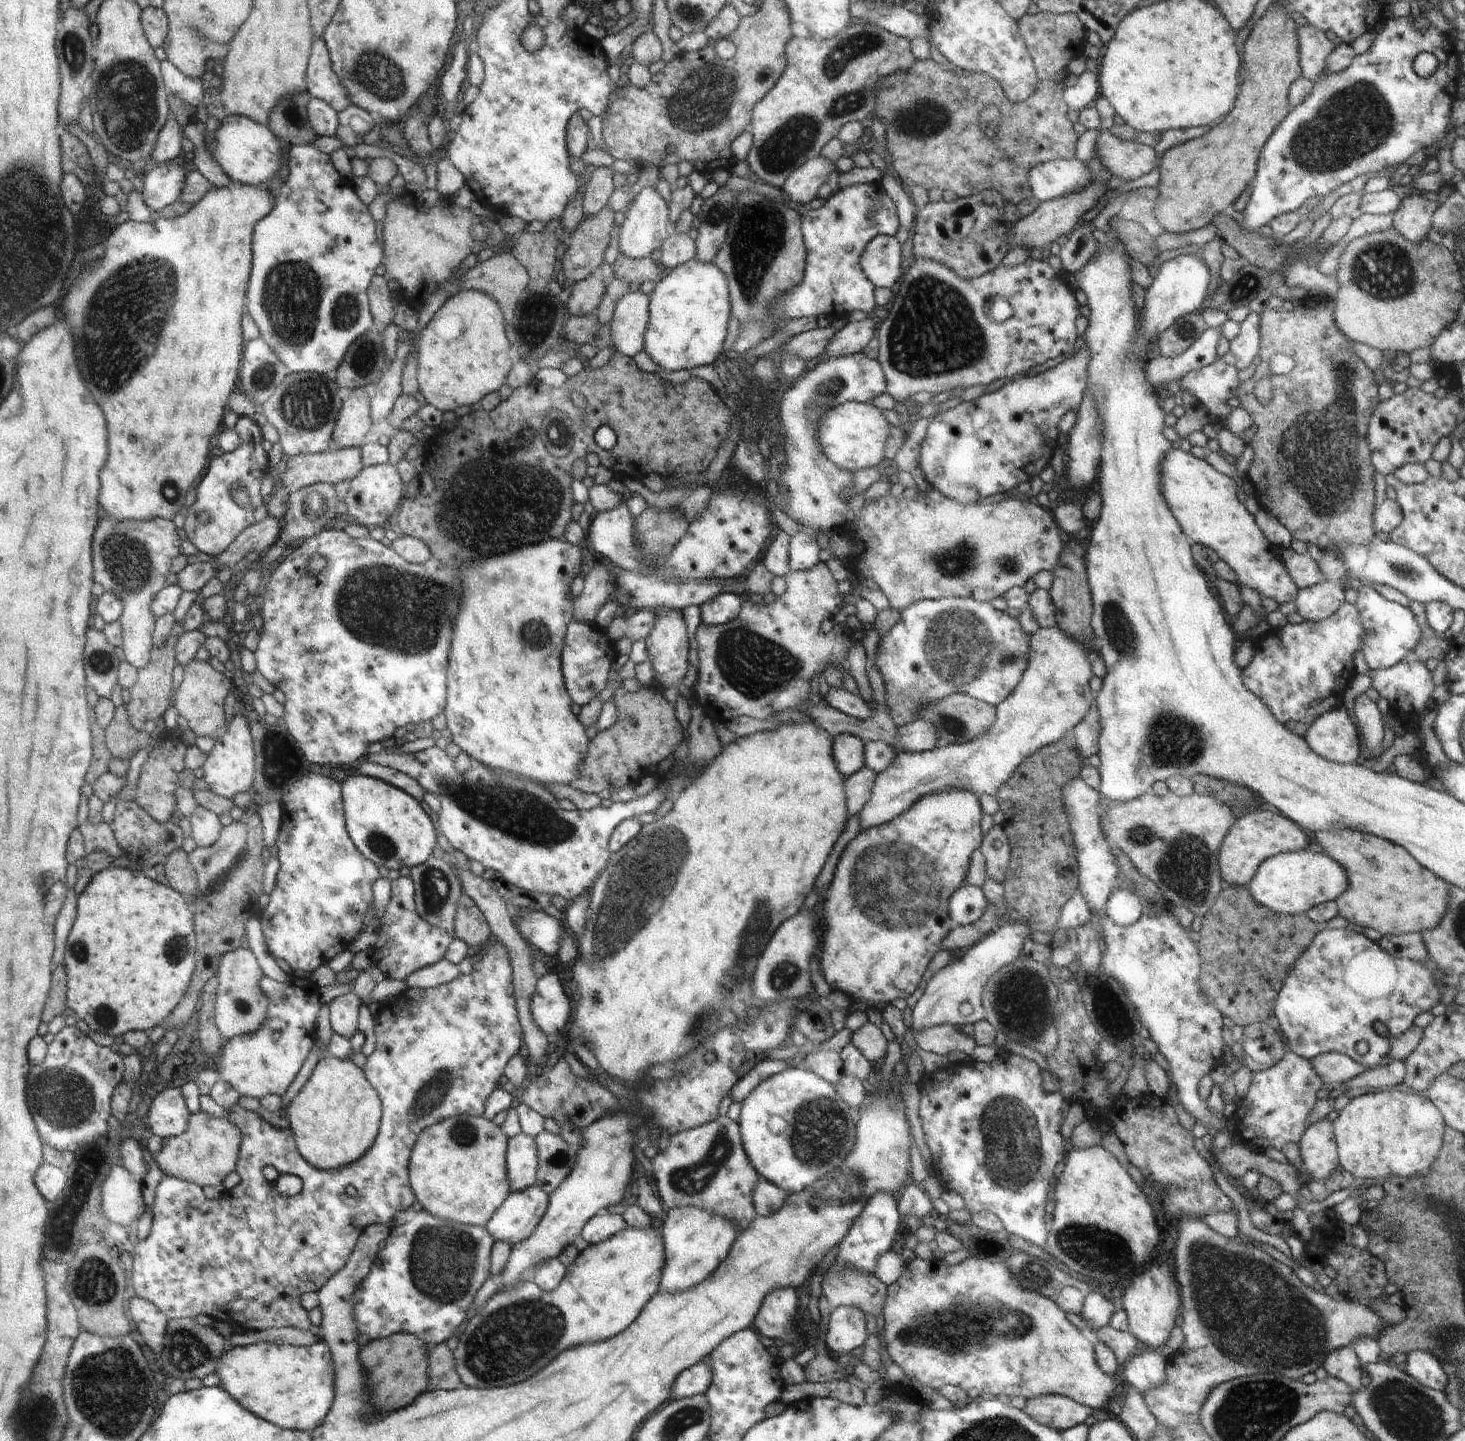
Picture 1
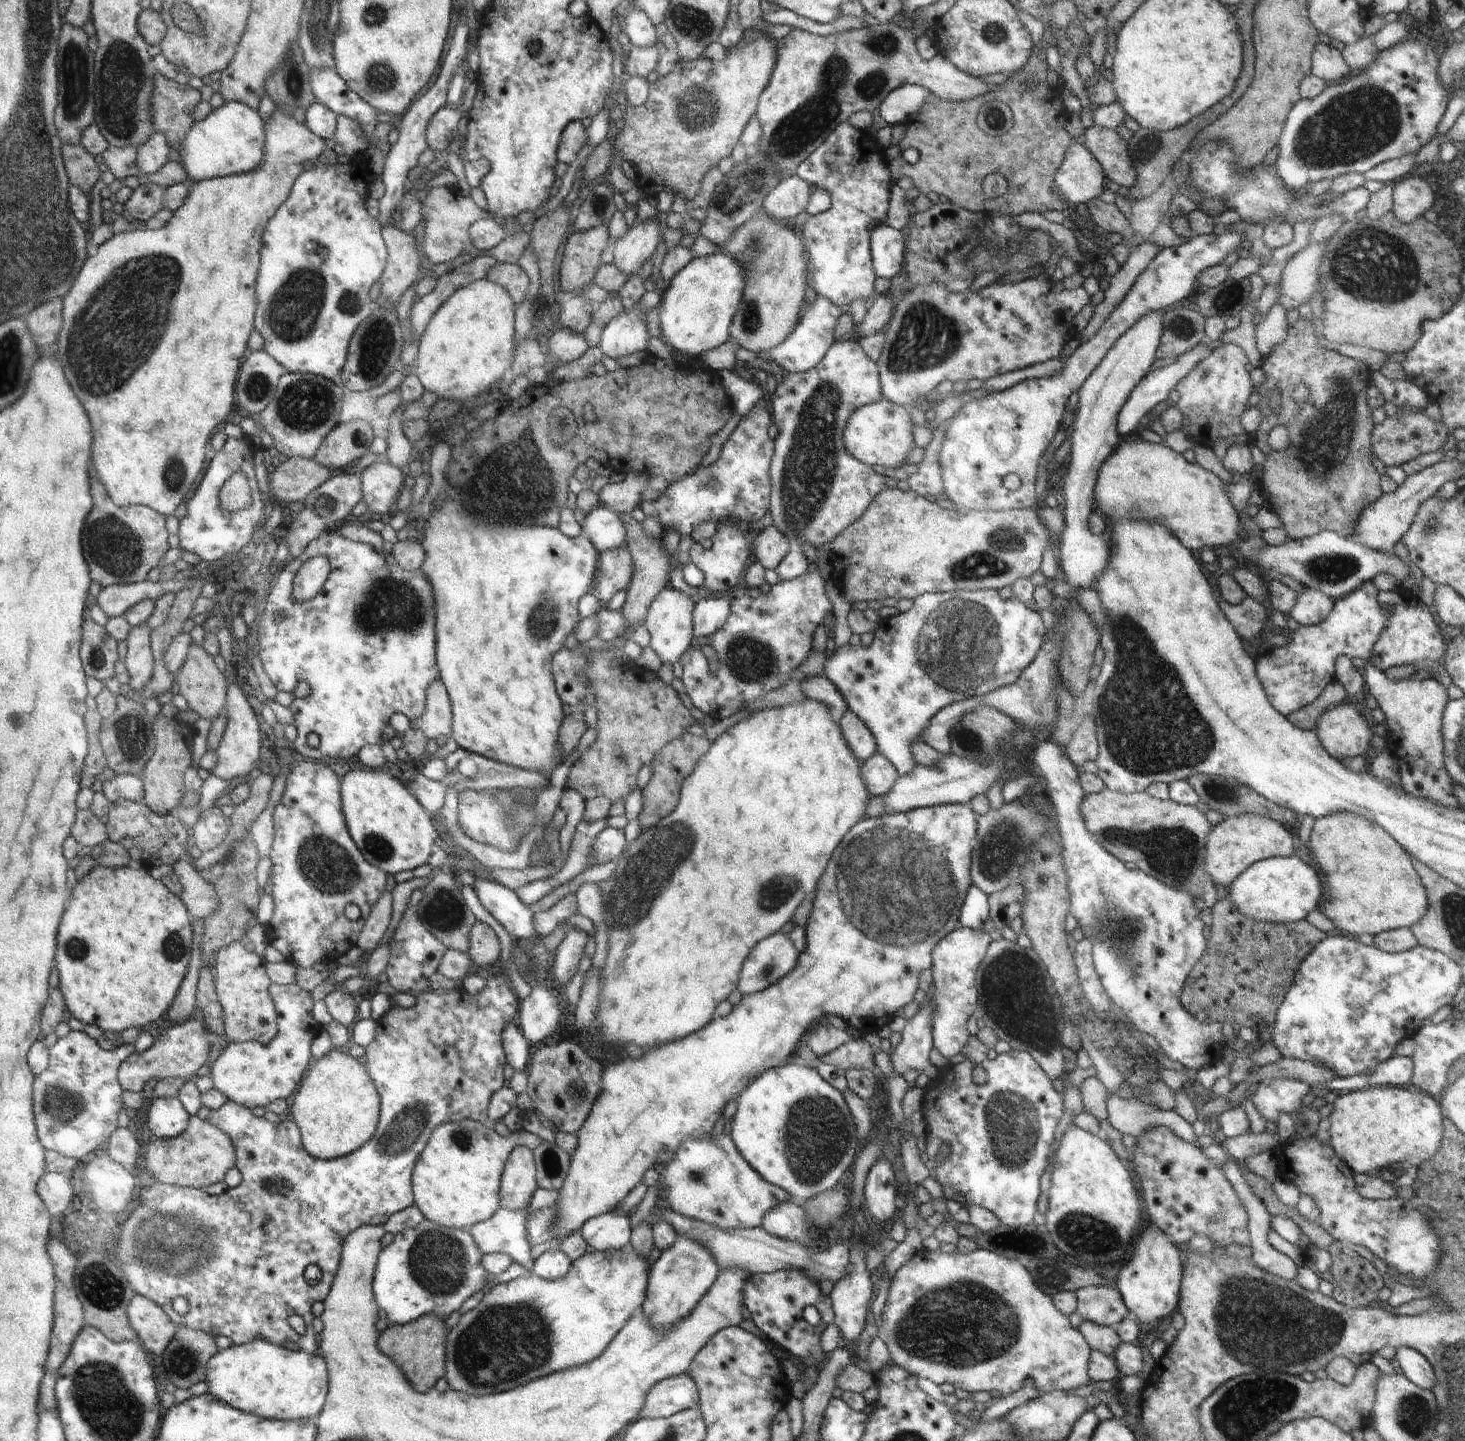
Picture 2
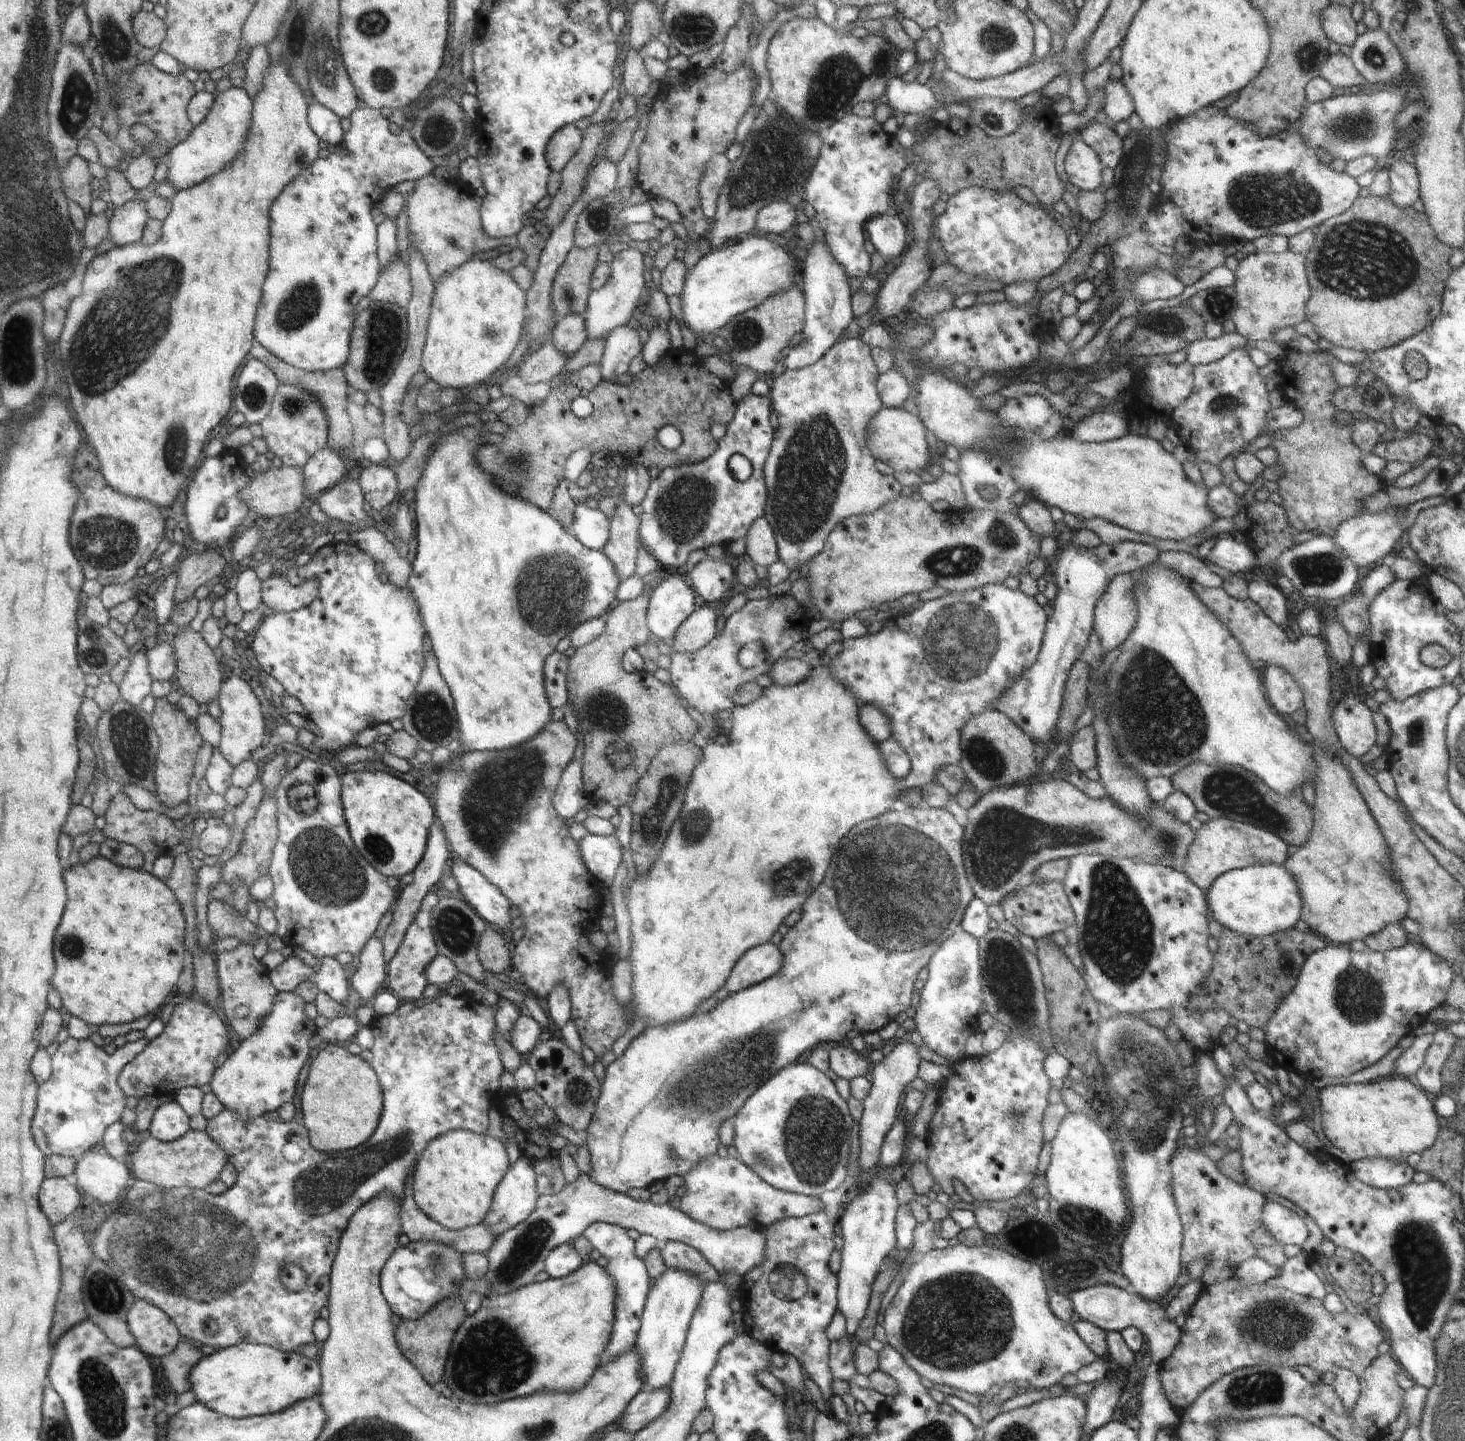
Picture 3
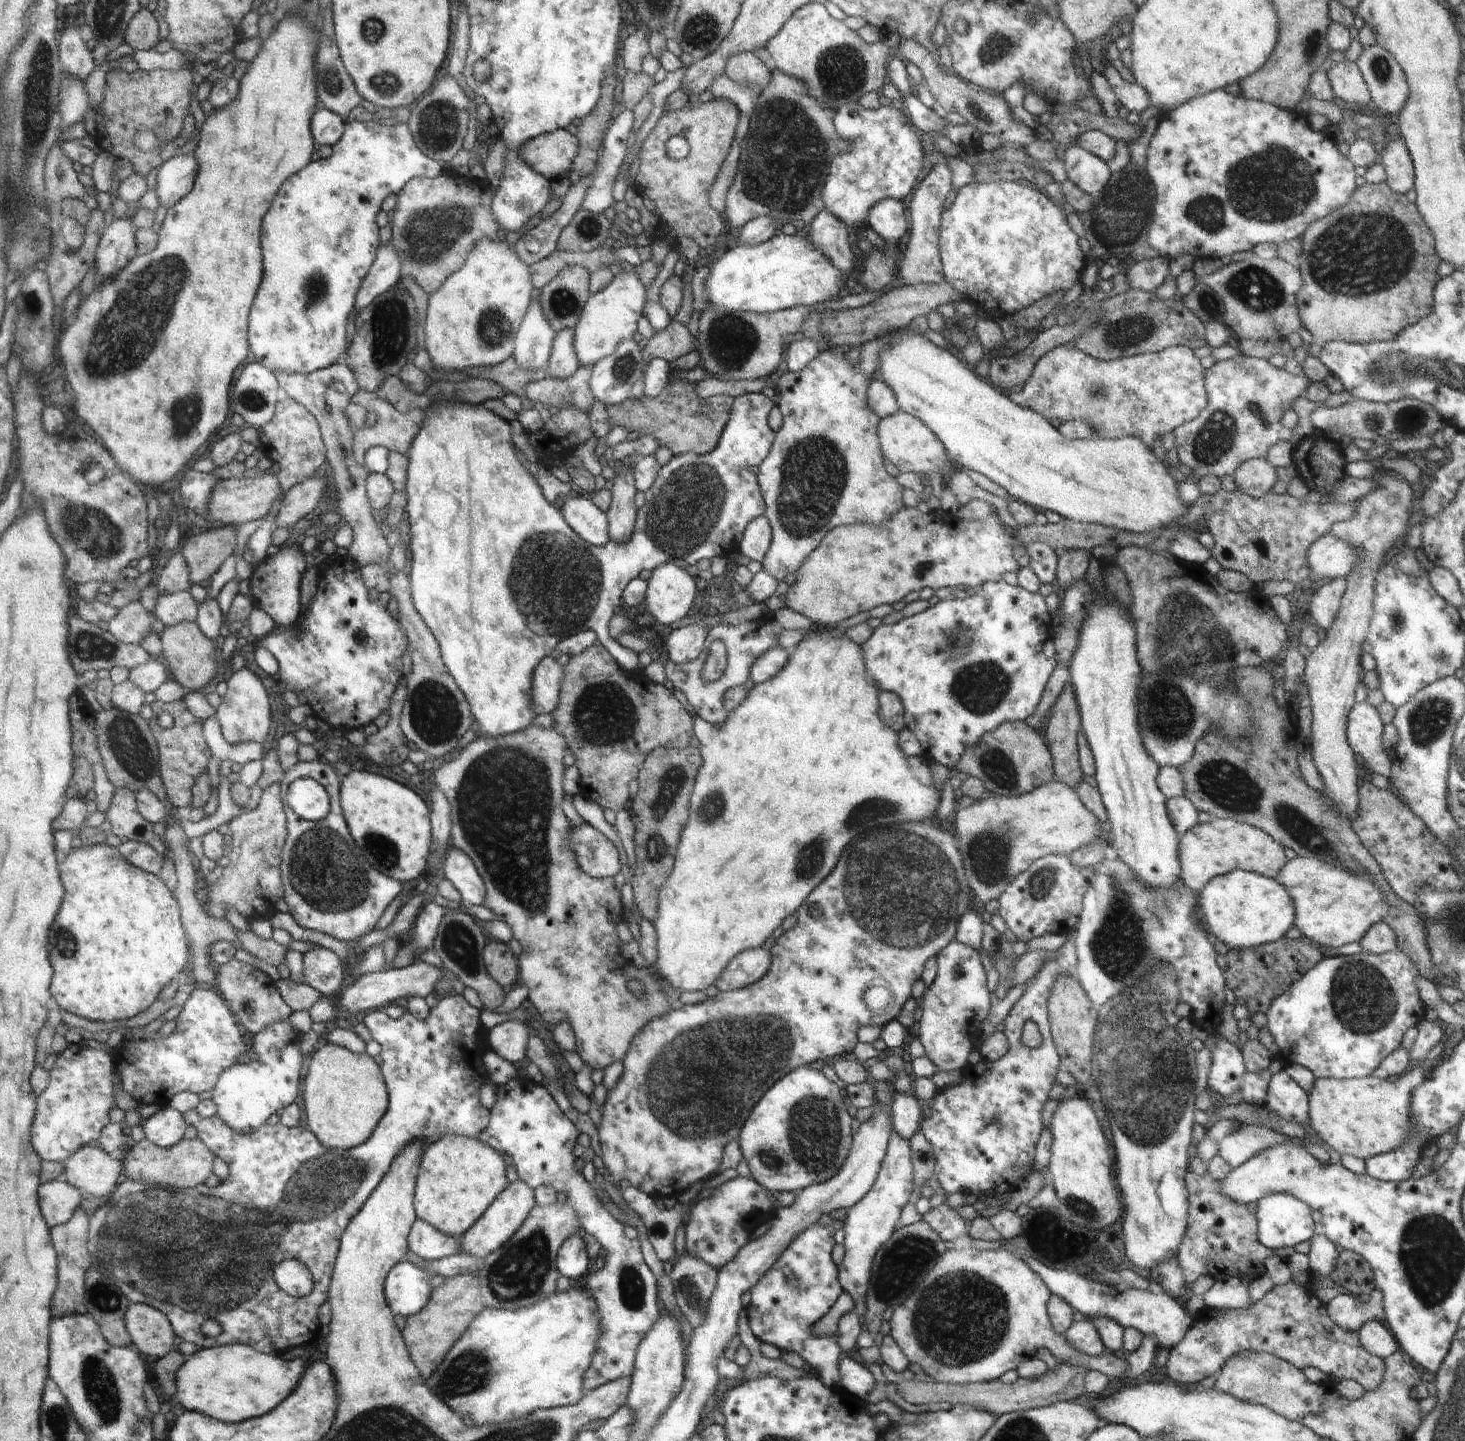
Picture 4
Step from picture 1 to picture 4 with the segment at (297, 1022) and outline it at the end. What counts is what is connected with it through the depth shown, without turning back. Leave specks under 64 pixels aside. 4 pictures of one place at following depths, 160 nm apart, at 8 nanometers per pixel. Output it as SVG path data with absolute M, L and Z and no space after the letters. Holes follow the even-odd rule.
M287 1020L267 1026L264 1031L259 1032L254 1037L254 1044L252 1044L252 1048L254 1048L253 1061L250 1064L238 1063L226 1069L222 1072L220 1080L214 1085L211 1099L217 1108L216 1115L224 1119L228 1126L235 1131L251 1133L260 1129L274 1112L292 1105L294 1098L296 1098L296 1092L298 1092L300 1062L302 1062L302 1056L300 1056L300 1050L298 1050L298 1040L300 1040L298 1032L290 1026Z

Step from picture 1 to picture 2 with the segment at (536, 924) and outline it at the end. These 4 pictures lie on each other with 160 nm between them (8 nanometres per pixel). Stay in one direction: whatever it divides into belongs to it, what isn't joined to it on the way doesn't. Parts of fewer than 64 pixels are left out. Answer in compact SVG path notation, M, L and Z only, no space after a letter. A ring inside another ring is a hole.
M477 878L473 886L482 906L520 942L539 938L534 930L534 913L524 905L515 891L497 881Z

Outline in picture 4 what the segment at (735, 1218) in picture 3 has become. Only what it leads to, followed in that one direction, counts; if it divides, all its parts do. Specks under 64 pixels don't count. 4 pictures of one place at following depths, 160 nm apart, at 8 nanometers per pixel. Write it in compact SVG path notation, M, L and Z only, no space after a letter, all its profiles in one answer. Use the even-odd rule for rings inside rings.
M738 1176L719 1186L712 1197L692 1203L684 1224L684 1248L688 1255L703 1260L718 1272L748 1244L754 1230L773 1217L777 1208L760 1183L751 1176Z

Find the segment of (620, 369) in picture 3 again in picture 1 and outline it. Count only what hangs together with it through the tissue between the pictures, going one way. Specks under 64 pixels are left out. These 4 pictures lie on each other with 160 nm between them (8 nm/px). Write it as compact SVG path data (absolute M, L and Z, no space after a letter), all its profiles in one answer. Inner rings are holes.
M639 289L630 291L617 303L609 327L613 346L633 357L643 350L643 336L649 321L649 296Z

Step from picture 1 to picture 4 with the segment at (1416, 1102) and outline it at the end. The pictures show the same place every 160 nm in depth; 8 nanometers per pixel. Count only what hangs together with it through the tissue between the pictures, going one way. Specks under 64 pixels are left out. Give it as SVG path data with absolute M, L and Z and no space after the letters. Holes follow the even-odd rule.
M1417 1064L1400 1076L1387 1079L1374 1076L1353 1079L1317 1078L1312 1089L1307 1092L1309 1098L1309 1120L1312 1128L1322 1137L1325 1144L1340 1154L1351 1154L1362 1160L1396 1150L1412 1132L1409 1110L1413 1090L1426 1077L1428 1065Z

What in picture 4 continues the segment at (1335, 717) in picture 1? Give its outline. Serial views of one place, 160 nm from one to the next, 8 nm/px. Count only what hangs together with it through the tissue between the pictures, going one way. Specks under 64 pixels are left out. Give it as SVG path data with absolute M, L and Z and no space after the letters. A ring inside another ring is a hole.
M1367 700L1352 705L1346 727L1348 744L1356 754L1365 758L1372 773L1388 777L1394 762L1392 756L1384 751L1382 727L1376 707Z

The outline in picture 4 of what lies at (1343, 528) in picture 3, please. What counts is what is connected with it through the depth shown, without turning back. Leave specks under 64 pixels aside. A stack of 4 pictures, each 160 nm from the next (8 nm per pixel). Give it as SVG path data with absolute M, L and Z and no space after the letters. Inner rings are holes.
M1332 533L1315 540L1307 552L1307 563L1316 578L1346 578L1355 563L1355 551L1351 544Z

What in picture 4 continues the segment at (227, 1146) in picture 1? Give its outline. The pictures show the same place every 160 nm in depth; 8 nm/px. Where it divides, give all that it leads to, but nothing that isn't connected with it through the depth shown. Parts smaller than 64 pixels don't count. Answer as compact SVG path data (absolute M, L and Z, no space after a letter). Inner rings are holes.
M184 1138L171 1147L161 1147L148 1139L142 1139L132 1150L125 1152L124 1163L126 1178L135 1181L167 1187L170 1189L189 1189L204 1185L212 1174L214 1153L202 1142L202 1139Z

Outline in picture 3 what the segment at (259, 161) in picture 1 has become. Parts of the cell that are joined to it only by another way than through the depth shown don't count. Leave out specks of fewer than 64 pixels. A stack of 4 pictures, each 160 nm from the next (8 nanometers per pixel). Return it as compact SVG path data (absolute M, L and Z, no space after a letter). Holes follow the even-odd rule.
M232 85L228 90L214 93L213 105L206 118L185 141L170 150L167 181L177 191L189 189L232 164L245 150L252 112L253 99L248 97L243 87Z

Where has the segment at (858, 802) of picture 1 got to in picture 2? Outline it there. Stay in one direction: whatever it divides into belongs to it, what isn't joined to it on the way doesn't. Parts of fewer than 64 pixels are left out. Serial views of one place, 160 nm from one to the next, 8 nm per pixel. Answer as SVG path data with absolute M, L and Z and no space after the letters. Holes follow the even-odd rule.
M878 752L867 758L861 766L865 785L871 796L885 795L896 784L900 776L895 766Z

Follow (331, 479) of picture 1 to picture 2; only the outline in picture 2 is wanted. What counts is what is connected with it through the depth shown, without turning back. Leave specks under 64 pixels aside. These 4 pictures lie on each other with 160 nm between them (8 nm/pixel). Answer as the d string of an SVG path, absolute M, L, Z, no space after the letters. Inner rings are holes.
M300 457L287 458L268 475L270 491L266 500L275 497L283 506L304 502L314 489L333 476L329 468L316 460Z

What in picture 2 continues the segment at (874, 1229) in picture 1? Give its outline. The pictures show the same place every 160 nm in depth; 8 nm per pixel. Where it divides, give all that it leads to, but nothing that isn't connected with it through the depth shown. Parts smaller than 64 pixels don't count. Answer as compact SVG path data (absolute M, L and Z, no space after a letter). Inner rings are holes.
M885 1155L880 1156L868 1170L864 1192L864 1200L878 1222L884 1222L894 1214L894 1170L892 1162Z

